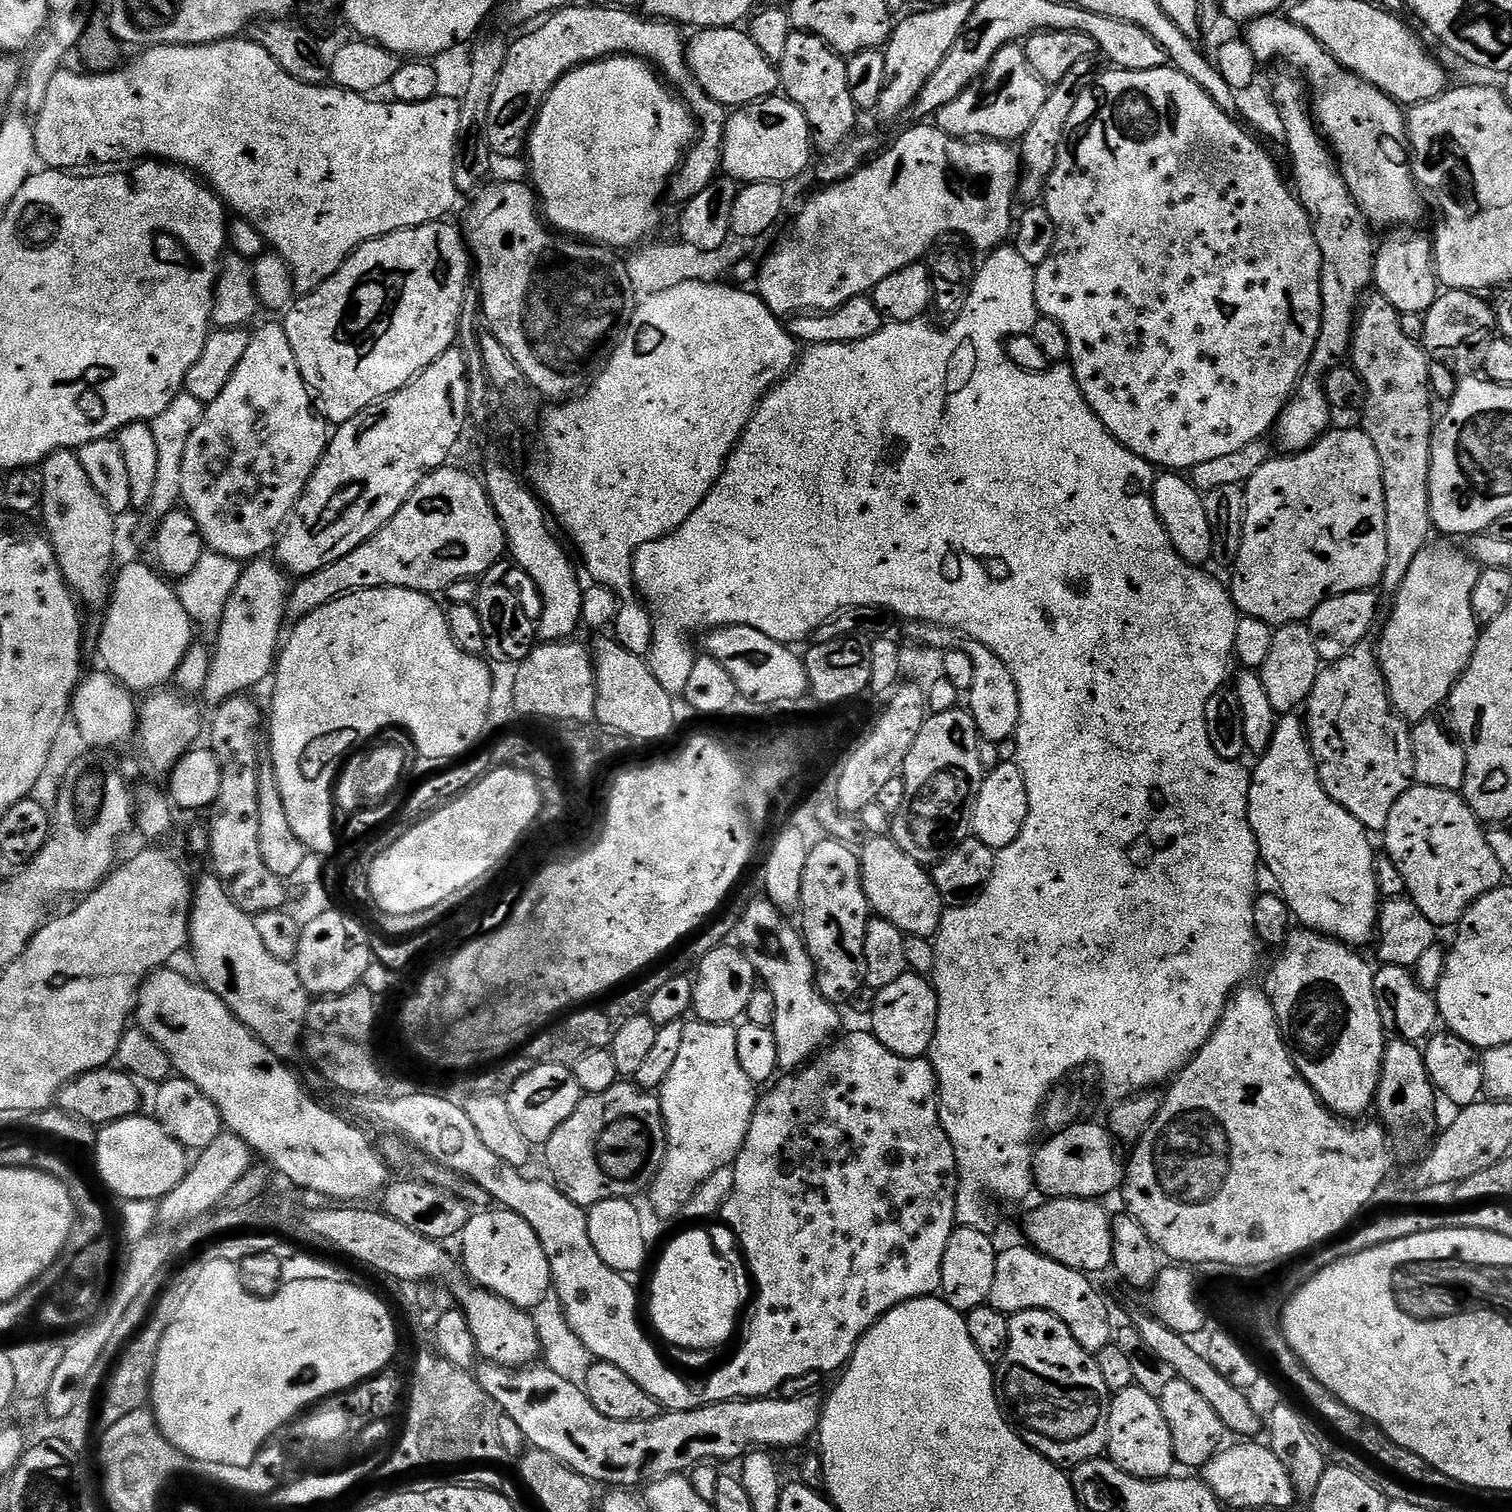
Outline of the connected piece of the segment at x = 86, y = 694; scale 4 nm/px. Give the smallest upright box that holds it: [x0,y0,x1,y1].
[70,671,138,748]

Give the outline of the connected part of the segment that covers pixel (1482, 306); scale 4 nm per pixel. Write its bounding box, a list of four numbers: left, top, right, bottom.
[1422,289,1498,363]

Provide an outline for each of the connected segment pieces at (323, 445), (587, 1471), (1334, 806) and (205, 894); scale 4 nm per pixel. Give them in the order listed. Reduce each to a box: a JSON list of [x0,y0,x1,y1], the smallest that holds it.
[[180,323,330,562],[474,1362,822,1490],[1248,714,1382,946],[188,874,310,1058]]

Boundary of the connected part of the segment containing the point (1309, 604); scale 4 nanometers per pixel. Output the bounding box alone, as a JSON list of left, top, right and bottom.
[1230,427,1386,626]

